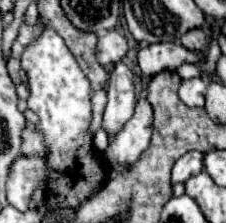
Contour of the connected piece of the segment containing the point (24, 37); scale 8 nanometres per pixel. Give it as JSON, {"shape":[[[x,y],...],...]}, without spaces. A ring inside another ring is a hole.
{"shape":[[[23,16],[23,22],[21,22],[21,26],[19,26],[17,40],[21,42],[23,48],[27,48],[29,44],[33,44],[33,42],[37,42],[37,40],[41,38],[41,34],[43,34],[45,28],[47,28],[47,20],[45,20],[45,18],[39,16],[35,24],[29,24],[29,22],[27,22],[27,16]]]}

